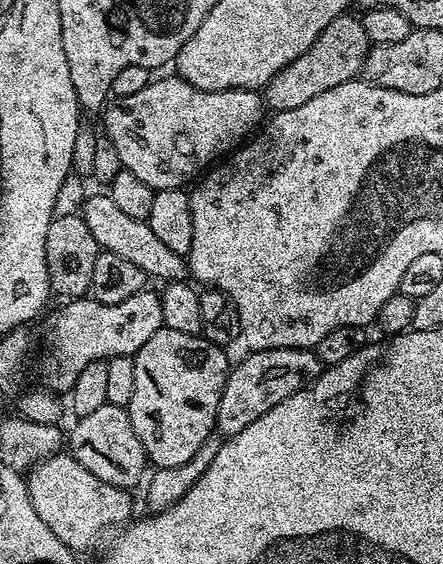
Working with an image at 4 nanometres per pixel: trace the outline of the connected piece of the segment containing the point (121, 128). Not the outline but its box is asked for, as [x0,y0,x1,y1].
[103,75,265,192]

